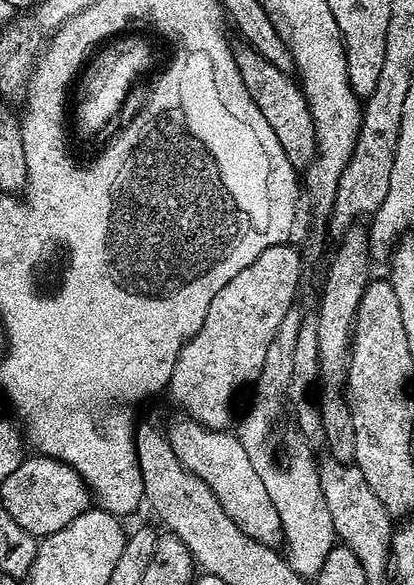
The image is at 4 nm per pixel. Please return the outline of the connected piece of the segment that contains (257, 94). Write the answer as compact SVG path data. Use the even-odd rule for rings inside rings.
M246 42L240 45L240 48L234 49L235 65L241 74L241 82L245 82L245 90L249 90L249 98L257 102L257 110L261 110L273 134L277 134L277 142L281 142L281 150L285 150L292 167L296 170L306 169L313 155L313 129L311 111L303 97L302 89L288 73L277 70L277 66L268 62L256 48Z

